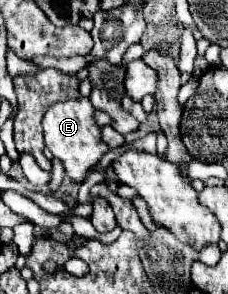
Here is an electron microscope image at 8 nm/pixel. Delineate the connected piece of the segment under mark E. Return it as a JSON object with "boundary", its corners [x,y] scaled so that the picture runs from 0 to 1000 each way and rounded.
{"boundary":[[[382,333],[268,347],[259,361],[224,361],[189,401],[197,442],[197,497],[224,524],[276,551],[285,599],[320,619],[364,619],[364,605],[434,558],[443,531],[478,517],[478,497],[443,476],[434,429],[408,415],[408,354]]]}

